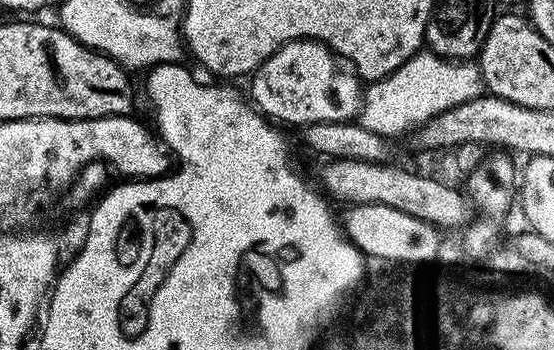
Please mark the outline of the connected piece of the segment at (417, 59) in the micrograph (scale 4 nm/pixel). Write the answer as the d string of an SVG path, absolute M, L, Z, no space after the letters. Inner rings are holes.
M430 50L420 52L402 64L383 80L366 85L362 93L362 108L358 123L386 138L396 138L402 132L418 130L427 121L445 110L475 99L481 92L479 69L471 62L456 62L435 55Z

